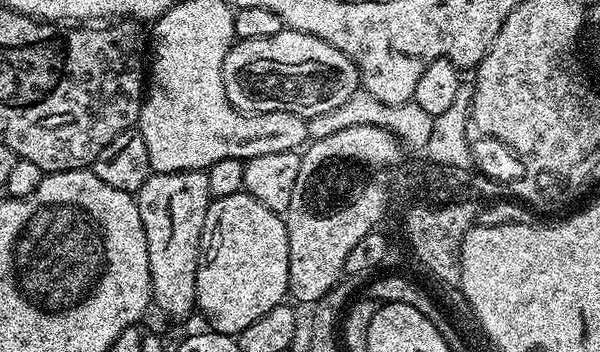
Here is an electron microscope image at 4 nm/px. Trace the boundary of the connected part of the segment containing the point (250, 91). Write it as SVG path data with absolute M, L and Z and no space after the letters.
M293 28L270 38L236 40L222 62L222 86L240 112L289 112L305 118L338 110L362 88L352 59L330 42Z

